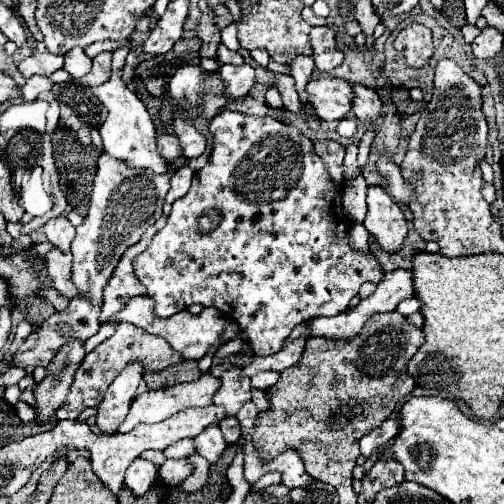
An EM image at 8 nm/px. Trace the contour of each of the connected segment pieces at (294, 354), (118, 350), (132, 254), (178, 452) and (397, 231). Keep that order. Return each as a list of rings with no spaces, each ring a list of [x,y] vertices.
[[[301,323],[301,325],[297,325],[297,329],[289,337],[289,341],[285,341],[285,347],[281,347],[281,351],[267,355],[267,357],[253,355],[251,363],[243,367],[243,375],[253,377],[255,373],[261,373],[261,371],[283,371],[287,367],[297,365],[301,359],[301,353],[305,349],[305,341],[307,341],[307,331],[305,331],[305,325]]]
[[[119,323],[117,325],[117,331],[109,339],[105,339],[101,345],[97,345],[91,353],[85,355],[83,365],[77,371],[75,381],[71,385],[71,391],[69,391],[63,407],[59,407],[55,415],[57,415],[57,419],[77,419],[81,411],[85,411],[89,407],[99,407],[99,403],[101,403],[107,387],[111,385],[111,381],[121,373],[121,369],[129,361],[139,361],[139,363],[143,363],[145,369],[159,371],[159,369],[165,369],[169,365],[179,363],[181,359],[183,357],[177,351],[173,351],[169,347],[169,343],[165,343],[165,339],[155,337],[155,335],[149,335],[149,333],[141,331],[135,325]]]
[[[163,215],[161,219],[157,219],[147,231],[145,235],[141,237],[139,243],[135,243],[133,247],[129,247],[121,259],[121,263],[115,267],[109,283],[105,285],[105,291],[103,291],[103,309],[101,309],[101,317],[99,321],[101,323],[107,323],[117,311],[121,311],[121,307],[125,307],[125,303],[135,297],[137,293],[145,293],[145,287],[139,283],[139,279],[135,277],[135,271],[133,271],[133,259],[143,253],[153,235],[163,229],[163,225],[167,223],[167,217]]]
[[[181,439],[173,445],[169,445],[167,449],[163,449],[163,455],[169,457],[169,459],[183,459],[187,455],[195,453],[195,445],[193,445],[193,439]]]
[[[383,187],[367,189],[367,217],[363,221],[369,235],[383,251],[397,251],[407,235],[407,221],[397,201]]]

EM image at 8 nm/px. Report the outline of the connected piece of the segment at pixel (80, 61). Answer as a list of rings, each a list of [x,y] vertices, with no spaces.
[[[73,49],[69,53],[65,53],[65,67],[63,67],[73,79],[79,79],[83,75],[89,73],[91,69],[91,59],[85,55],[83,49]]]

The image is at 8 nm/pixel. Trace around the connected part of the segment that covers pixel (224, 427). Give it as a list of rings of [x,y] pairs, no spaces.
[[[225,417],[225,419],[221,419],[219,427],[221,427],[223,437],[225,437],[227,443],[237,443],[237,441],[239,441],[241,431],[239,431],[239,423],[237,423],[235,417]]]

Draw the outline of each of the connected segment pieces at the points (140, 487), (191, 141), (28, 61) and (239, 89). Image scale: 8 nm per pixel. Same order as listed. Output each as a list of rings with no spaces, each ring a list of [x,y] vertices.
[[[135,459],[127,473],[125,473],[125,483],[129,489],[133,489],[137,495],[145,495],[145,491],[151,487],[151,483],[157,479],[155,475],[155,465],[145,459]]]
[[[179,117],[179,119],[175,119],[173,127],[175,127],[175,135],[181,141],[183,157],[193,159],[193,157],[199,157],[205,153],[205,137],[191,123],[187,123]]]
[[[37,43],[33,55],[25,57],[19,63],[19,71],[23,77],[31,77],[31,75],[51,75],[53,71],[63,67],[63,55],[53,55],[45,49],[43,43]]]
[[[249,63],[243,65],[221,65],[221,79],[227,83],[225,93],[229,97],[247,95],[255,83],[255,67]]]

